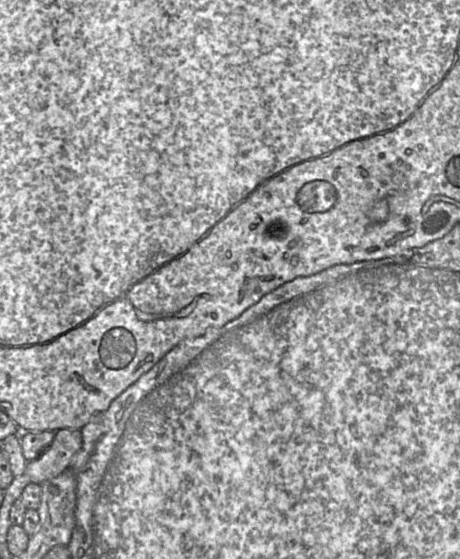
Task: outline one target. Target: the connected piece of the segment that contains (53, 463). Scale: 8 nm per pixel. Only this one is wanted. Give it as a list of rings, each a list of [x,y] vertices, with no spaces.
[[[60,429],[54,432],[51,444],[40,456],[33,461],[26,463],[24,474],[29,476],[31,483],[41,485],[43,482],[52,479],[69,469],[74,456],[82,447],[82,435],[79,429]]]

